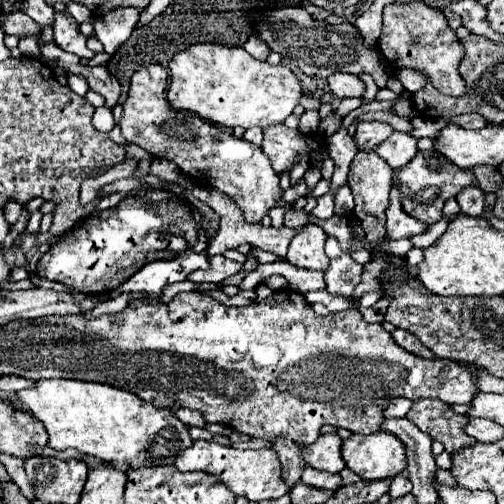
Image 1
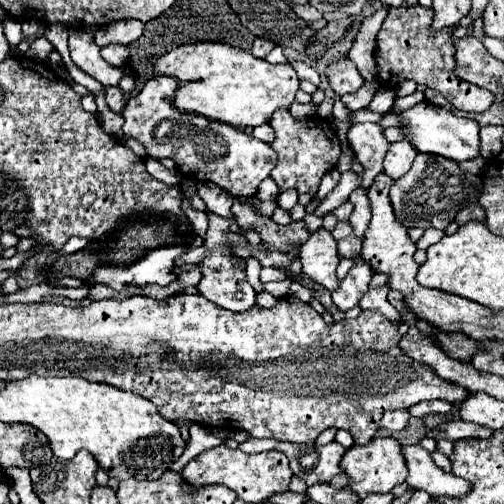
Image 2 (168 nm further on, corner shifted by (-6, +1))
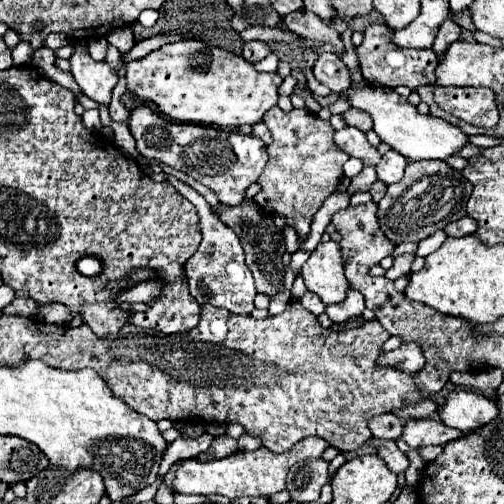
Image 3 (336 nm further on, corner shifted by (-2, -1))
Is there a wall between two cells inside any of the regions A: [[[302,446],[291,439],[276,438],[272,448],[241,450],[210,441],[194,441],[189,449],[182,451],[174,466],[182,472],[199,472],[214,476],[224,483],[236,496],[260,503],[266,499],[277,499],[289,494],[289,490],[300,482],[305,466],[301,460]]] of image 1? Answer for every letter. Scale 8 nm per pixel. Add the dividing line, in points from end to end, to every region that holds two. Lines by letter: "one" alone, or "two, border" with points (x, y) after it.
A: two, border (272, 447), (277, 453), (281, 466), (282, 480), (289, 488)

